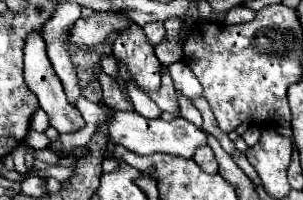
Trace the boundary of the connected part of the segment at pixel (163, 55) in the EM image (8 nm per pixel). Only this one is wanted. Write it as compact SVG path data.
M170 19L164 25L166 25L166 39L156 47L156 57L164 65L170 65L170 63L176 63L176 61L182 59L182 49L178 45L178 31L182 27L182 21Z

